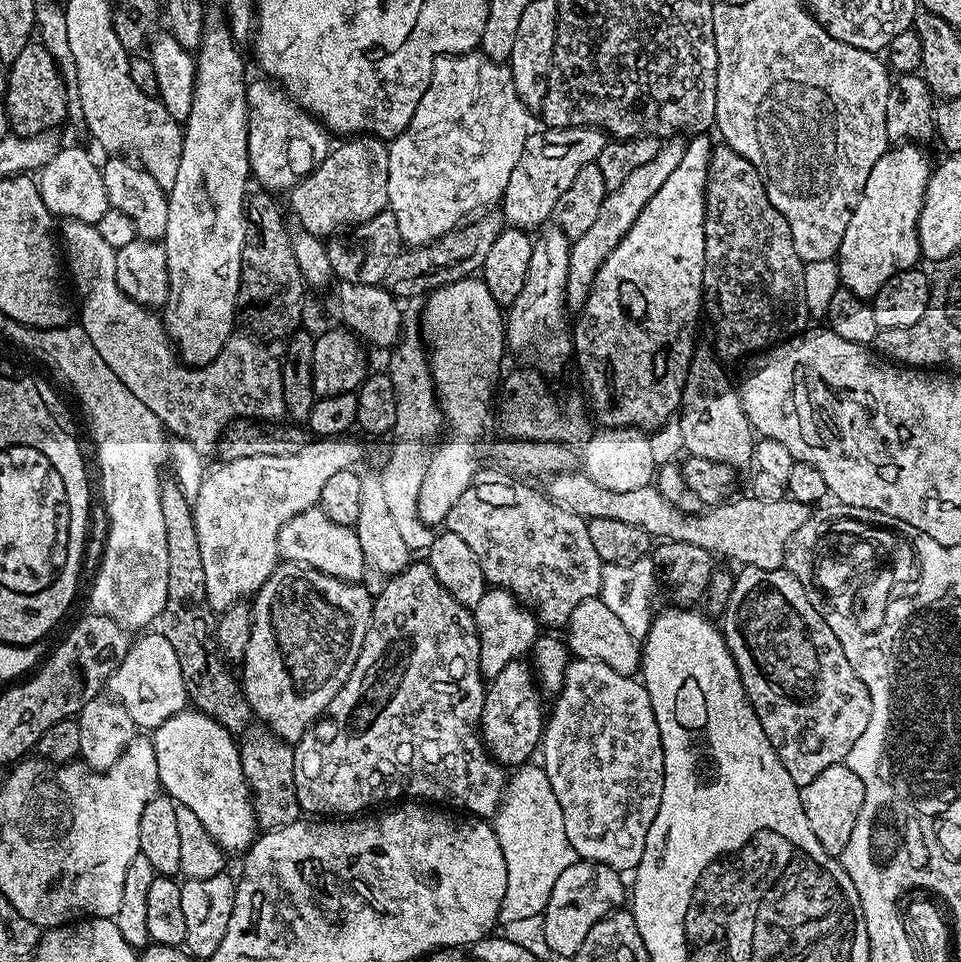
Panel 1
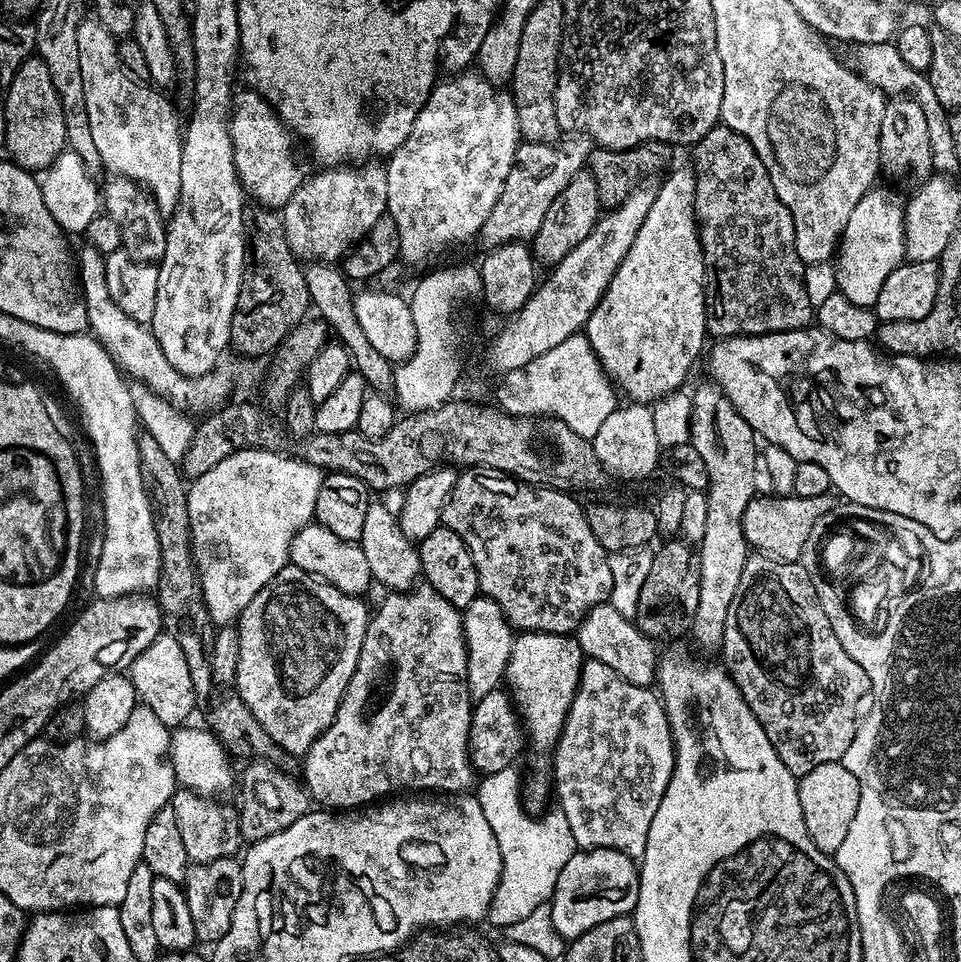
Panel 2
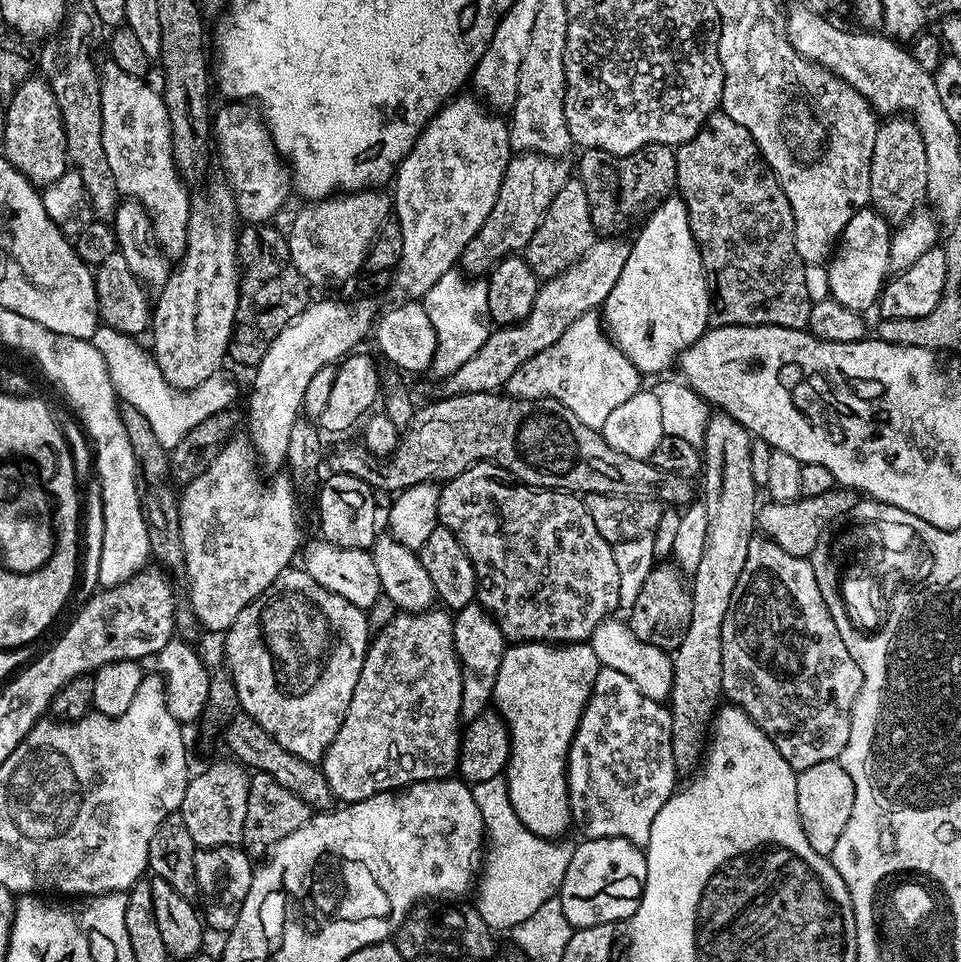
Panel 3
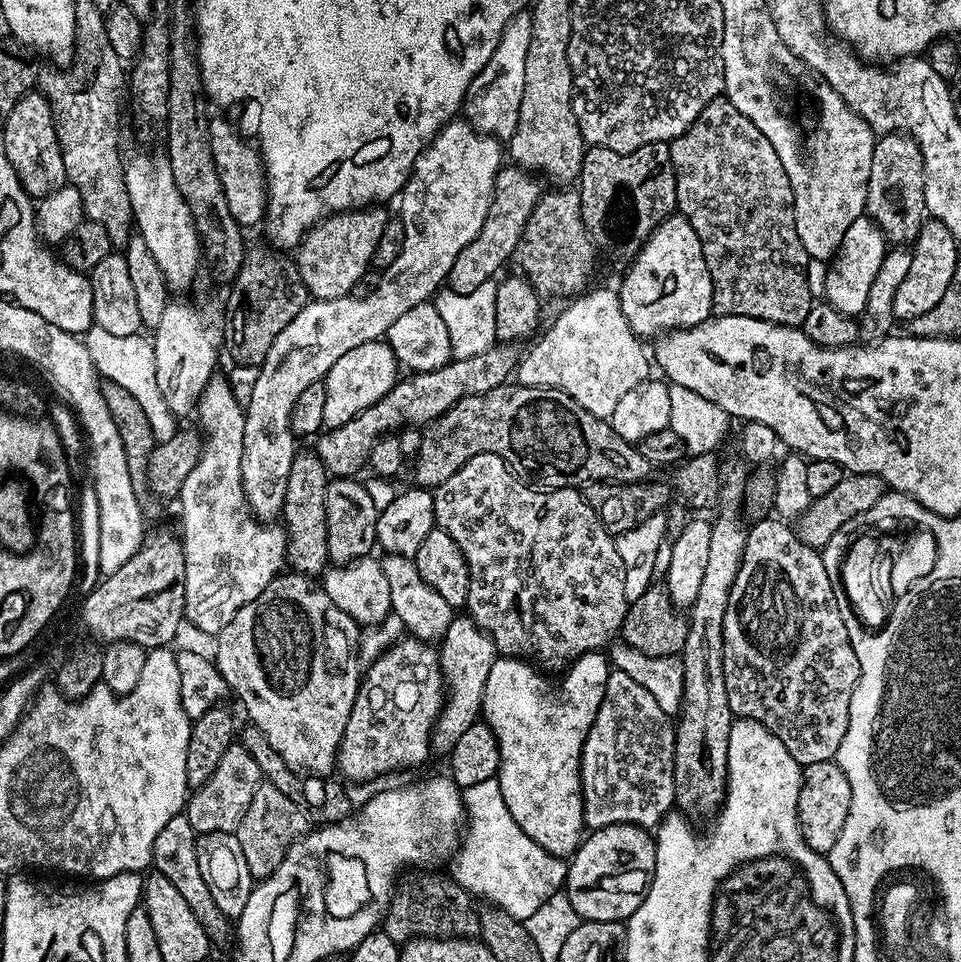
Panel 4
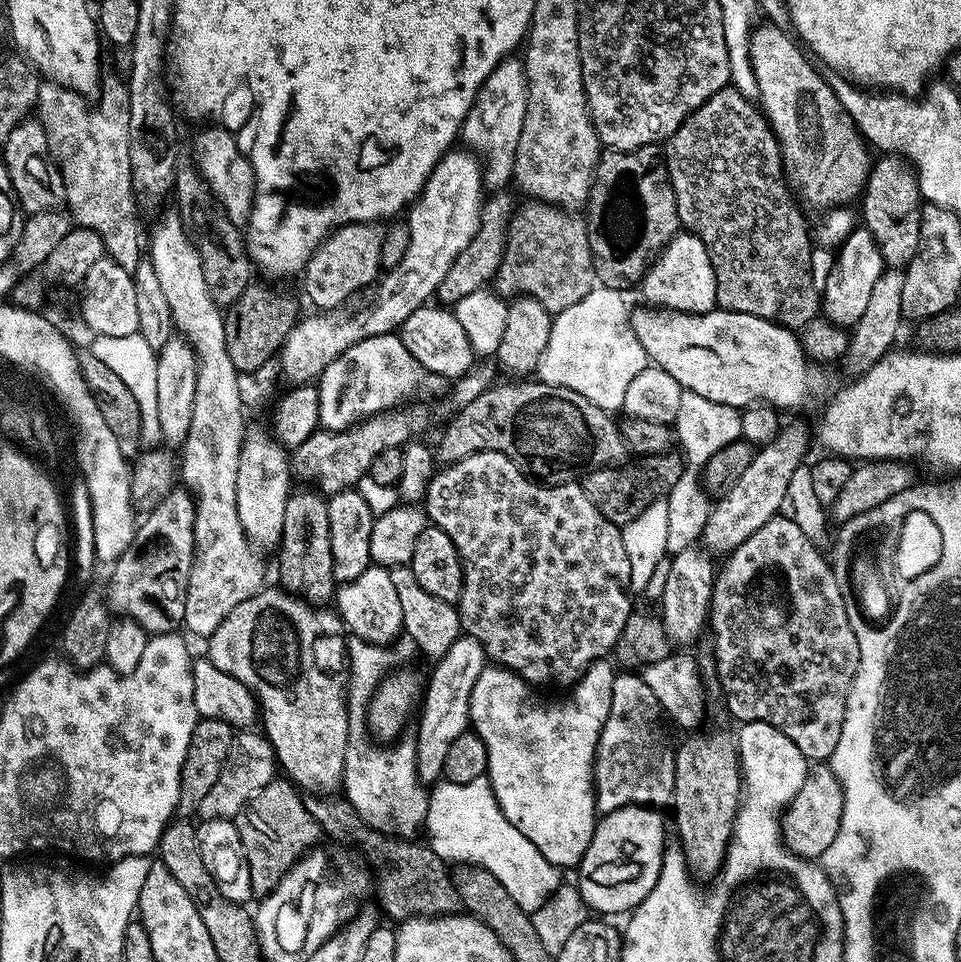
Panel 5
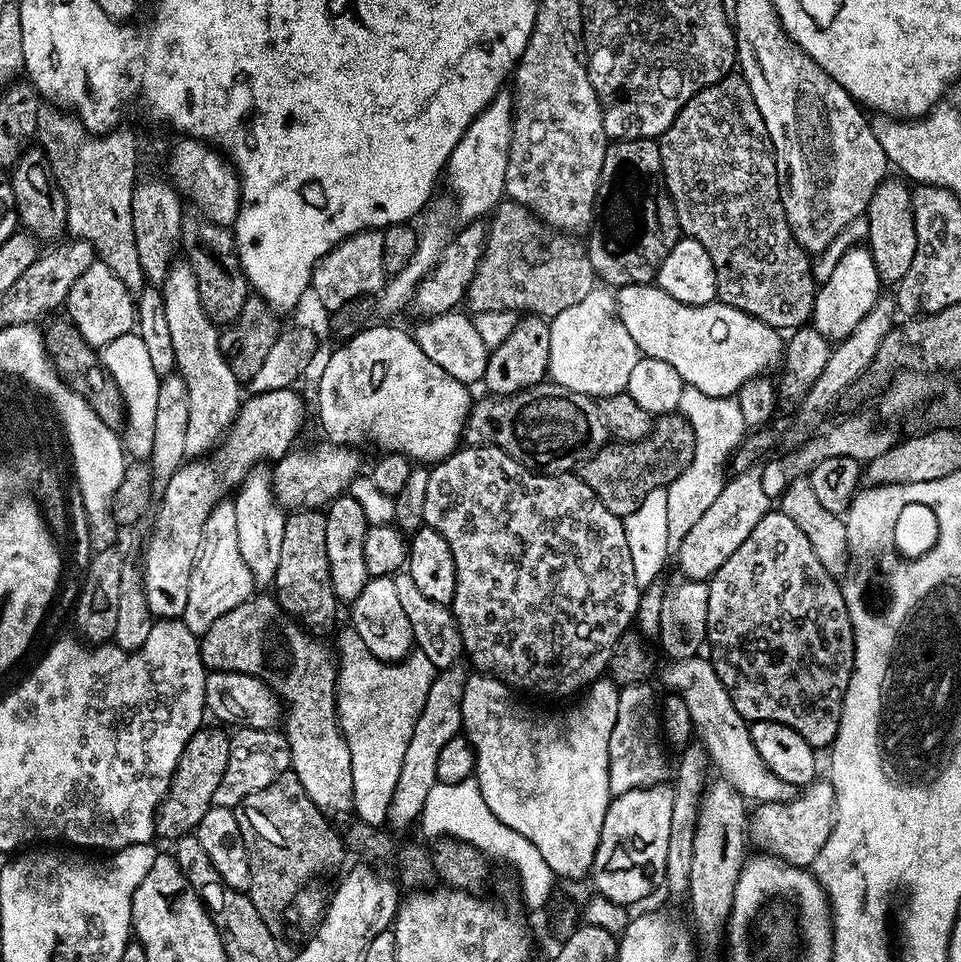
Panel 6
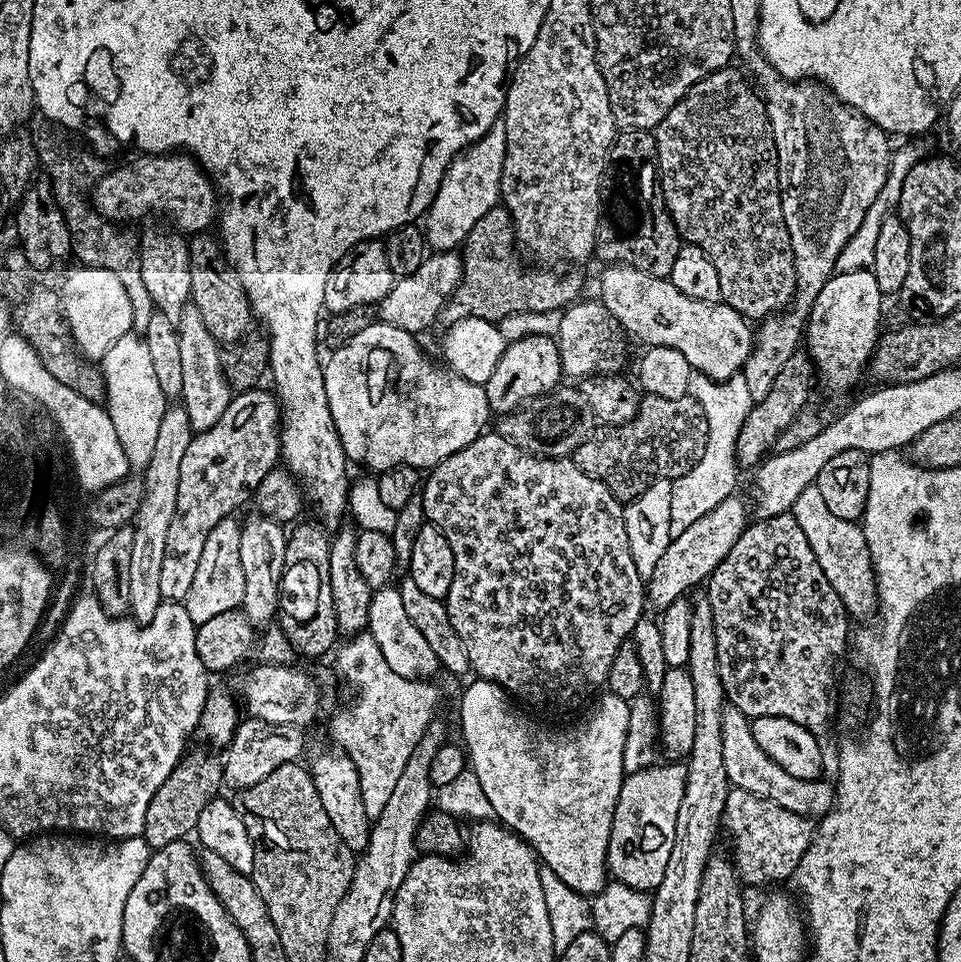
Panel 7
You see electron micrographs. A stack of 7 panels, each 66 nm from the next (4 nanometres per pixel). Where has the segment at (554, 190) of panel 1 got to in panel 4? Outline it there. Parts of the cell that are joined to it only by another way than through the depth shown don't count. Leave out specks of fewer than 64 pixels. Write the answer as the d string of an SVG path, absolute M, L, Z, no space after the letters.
M501 167L496 176L490 210L486 210L486 222L482 222L482 230L478 230L474 242L470 242L470 246L466 246L466 250L462 250L458 258L454 258L454 266L446 281L449 289L458 294L470 294L482 283L493 279L497 275L495 272L507 260L509 263L515 257L518 242L526 230L526 222L542 195L542 187L540 188L539 182L535 179L539 180L527 168Z

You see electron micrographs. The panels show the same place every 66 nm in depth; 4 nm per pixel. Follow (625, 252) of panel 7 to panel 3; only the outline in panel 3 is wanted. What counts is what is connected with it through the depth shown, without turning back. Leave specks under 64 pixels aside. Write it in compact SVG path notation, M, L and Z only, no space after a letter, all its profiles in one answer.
M647 144L634 154L615 156L606 150L586 148L579 153L578 179L586 186L586 199L590 202L592 225L601 233L620 228L635 216L643 217L662 200L673 195L676 187L676 154L669 145Z

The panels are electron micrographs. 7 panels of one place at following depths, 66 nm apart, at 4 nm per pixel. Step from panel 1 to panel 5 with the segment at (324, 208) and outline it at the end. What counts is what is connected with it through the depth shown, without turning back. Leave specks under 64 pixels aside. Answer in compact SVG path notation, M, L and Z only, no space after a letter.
M380 222L343 224L340 228L332 229L332 233L312 252L302 273L304 292L313 304L313 309L339 309L354 290L377 283L382 272L380 255L384 230L385 225Z

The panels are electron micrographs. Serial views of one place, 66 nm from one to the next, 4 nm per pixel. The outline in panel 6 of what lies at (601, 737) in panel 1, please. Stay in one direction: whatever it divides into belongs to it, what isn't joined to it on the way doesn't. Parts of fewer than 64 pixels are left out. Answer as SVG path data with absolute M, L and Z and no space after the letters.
M651 683L625 684L618 698L618 722L610 734L610 790L613 796L626 794L626 790L659 784L668 772L664 757L666 740L662 735L662 712L656 709L656 692Z

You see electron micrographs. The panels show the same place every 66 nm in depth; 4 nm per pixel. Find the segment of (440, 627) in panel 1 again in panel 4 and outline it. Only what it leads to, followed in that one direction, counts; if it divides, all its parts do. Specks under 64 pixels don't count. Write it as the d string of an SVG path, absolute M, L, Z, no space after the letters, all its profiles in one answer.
M401 638L389 645L363 673L360 689L354 698L354 710L350 710L350 722L346 722L346 734L336 755L339 775L348 782L376 782L387 772L418 767L430 756L432 728L440 717L445 699L446 685L444 671L440 669L440 654L429 641Z

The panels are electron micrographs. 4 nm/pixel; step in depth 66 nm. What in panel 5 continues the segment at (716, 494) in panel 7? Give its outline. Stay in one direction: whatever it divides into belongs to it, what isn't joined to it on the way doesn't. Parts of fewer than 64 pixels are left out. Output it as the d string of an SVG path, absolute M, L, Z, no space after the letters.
M681 391L678 414L674 421L674 436L678 444L681 444L679 447L682 449L686 467L682 478L674 482L666 497L666 550L669 554L693 547L693 544L703 537L710 511L710 496L704 491L698 473L710 458L714 458L714 454L718 454L718 450L722 450L722 446L741 439L740 414L741 409L731 408L722 402L710 402L710 398L702 398L702 394Z

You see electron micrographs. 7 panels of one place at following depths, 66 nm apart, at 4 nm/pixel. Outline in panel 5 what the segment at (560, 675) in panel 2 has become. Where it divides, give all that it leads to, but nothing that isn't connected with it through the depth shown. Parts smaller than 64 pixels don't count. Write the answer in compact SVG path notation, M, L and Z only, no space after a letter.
M611 659L595 660L583 678L571 685L569 696L561 700L544 700L539 704L532 697L533 685L516 672L509 668L486 666L482 674L478 674L478 682L474 682L474 690L470 692L470 728L482 738L482 742L486 742L486 775L502 814L506 814L510 826L522 830L522 834L542 850L542 858L546 858L546 862L561 870L575 869L590 846L590 838L594 838L598 813L592 767L602 726L610 714L610 698L614 698L617 674Z

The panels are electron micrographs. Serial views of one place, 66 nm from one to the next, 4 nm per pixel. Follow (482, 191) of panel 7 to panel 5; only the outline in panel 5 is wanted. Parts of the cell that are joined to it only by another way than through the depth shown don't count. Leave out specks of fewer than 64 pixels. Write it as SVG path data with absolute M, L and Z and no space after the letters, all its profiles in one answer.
M520 58L502 61L476 92L476 100L464 119L462 140L469 144L465 145L482 161L485 189L502 190L513 181L514 154L518 150L522 122L526 118L527 101L528 79L524 77L524 62Z

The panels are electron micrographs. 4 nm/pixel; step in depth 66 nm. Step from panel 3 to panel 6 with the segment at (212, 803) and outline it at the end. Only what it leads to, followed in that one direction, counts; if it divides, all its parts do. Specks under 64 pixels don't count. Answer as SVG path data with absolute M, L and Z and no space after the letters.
M240 726L231 733L230 762L226 762L226 774L222 774L222 782L218 790L214 790L213 805L217 808L235 809L243 804L250 794L258 794L258 790L266 790L274 778L289 771L292 766L288 738L283 731L271 728L249 728Z

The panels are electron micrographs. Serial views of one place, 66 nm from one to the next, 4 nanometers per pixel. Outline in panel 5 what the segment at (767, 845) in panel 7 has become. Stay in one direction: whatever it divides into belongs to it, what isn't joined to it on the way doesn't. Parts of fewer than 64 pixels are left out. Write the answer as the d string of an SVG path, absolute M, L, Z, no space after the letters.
M813 767L804 780L802 790L798 790L796 797L782 813L784 843L795 856L801 856L803 860L819 861L838 834L843 809L844 791L839 778L832 773L831 767Z

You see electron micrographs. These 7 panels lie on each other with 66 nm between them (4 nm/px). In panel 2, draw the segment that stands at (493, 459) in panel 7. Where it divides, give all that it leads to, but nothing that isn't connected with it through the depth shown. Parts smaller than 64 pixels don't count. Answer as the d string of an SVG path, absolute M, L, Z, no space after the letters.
M464 470L457 475L456 484L453 486L451 494L448 495L448 501L442 510L443 527L454 530L454 534L458 534L458 538L462 538L462 542L466 542L466 546L474 558L481 593L494 602L498 602L498 606L508 623L512 625L513 629L520 632L549 632L550 634L562 634L563 636L575 633L584 620L584 616L592 608L605 603L611 597L612 575L610 574L610 562L608 561L610 553L600 545L598 538L594 538L594 530L590 530L587 511L582 507L582 504L580 508L579 502L572 496L575 495L564 490L533 486L503 474L489 474L484 470Z

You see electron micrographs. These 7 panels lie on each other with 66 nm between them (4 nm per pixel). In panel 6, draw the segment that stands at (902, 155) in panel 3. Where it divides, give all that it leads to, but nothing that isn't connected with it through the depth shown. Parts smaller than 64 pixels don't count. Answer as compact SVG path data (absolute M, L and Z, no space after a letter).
M886 178L879 184L866 213L868 241L866 246L875 262L883 285L895 286L906 276L914 262L917 230L914 229L911 189L898 180Z

